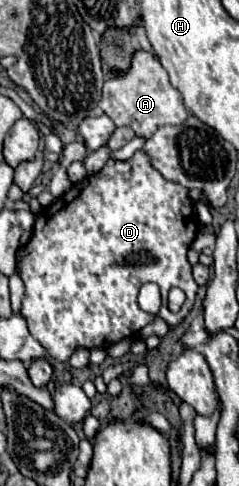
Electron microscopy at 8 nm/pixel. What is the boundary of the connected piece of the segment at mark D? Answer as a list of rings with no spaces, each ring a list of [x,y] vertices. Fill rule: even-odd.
[[[137,151],[127,161],[109,159],[99,173],[73,185],[63,197],[55,199],[53,205],[45,207],[37,215],[31,241],[19,265],[21,279],[25,283],[21,311],[27,319],[31,335],[45,347],[49,357],[69,361],[71,353],[79,347],[107,349],[125,337],[135,337],[155,319],[155,315],[145,313],[137,303],[137,293],[145,283],[157,283],[161,287],[163,305],[159,317],[163,317],[171,327],[183,321],[183,317],[191,311],[199,289],[187,261],[189,245],[197,235],[197,215],[193,213],[187,193],[189,191],[179,187],[179,183],[163,179],[159,171],[149,165],[147,155]],[[173,287],[179,287],[187,295],[177,313],[173,313],[167,305],[167,297]]]

